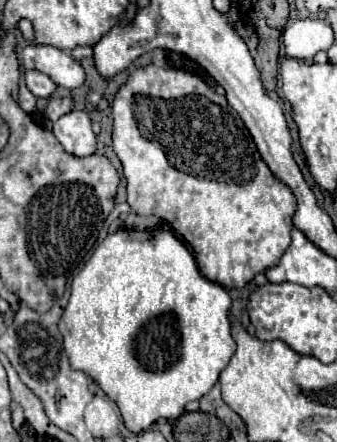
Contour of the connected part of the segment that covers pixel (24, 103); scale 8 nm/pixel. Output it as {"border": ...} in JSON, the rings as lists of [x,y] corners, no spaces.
{"border":[[[21,81],[21,87],[19,87],[19,99],[17,99],[17,103],[19,103],[19,107],[25,111],[25,113],[33,113],[35,111],[35,101],[37,101],[37,97],[23,85],[23,81]]]}

